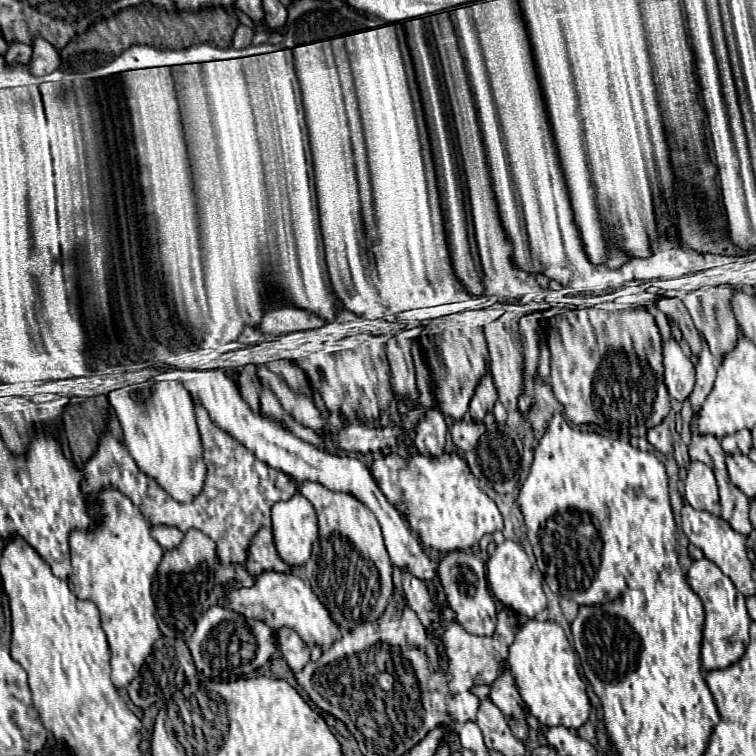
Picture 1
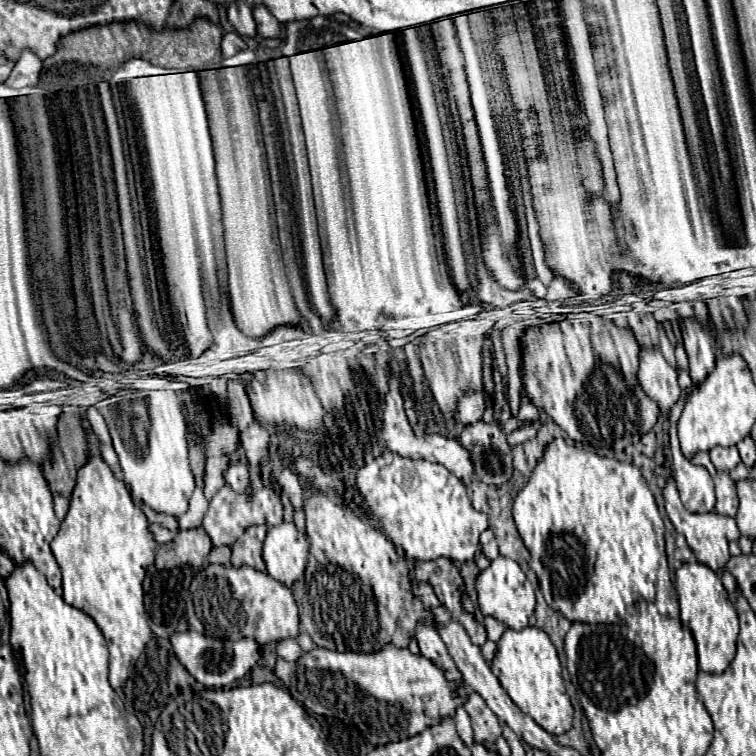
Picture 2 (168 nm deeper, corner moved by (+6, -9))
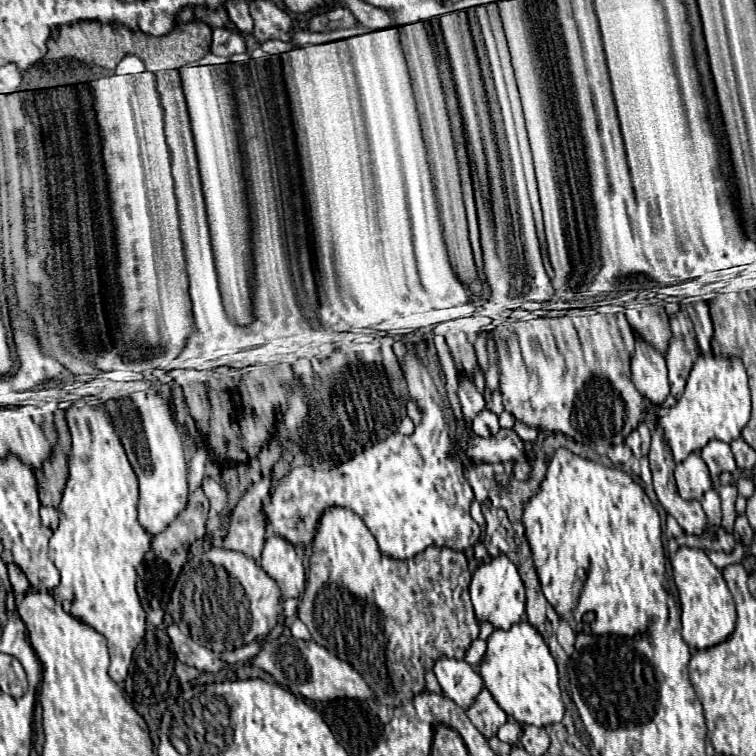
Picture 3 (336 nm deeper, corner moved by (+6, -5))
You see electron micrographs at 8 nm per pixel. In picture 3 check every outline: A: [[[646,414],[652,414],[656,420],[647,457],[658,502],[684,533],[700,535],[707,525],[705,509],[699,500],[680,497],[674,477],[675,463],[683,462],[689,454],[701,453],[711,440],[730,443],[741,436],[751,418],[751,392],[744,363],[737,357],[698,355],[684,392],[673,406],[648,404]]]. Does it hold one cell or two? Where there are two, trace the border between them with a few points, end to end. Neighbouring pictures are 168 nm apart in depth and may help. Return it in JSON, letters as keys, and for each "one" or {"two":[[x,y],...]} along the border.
{"A":{"two":[[655,426],[660,429],[674,463]]}}

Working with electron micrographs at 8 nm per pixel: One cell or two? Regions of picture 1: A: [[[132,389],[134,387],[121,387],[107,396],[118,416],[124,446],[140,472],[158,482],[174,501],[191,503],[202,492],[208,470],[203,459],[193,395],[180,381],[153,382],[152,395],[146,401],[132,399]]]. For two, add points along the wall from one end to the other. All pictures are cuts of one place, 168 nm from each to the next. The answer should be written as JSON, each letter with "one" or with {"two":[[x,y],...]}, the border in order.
{"A":"one"}

